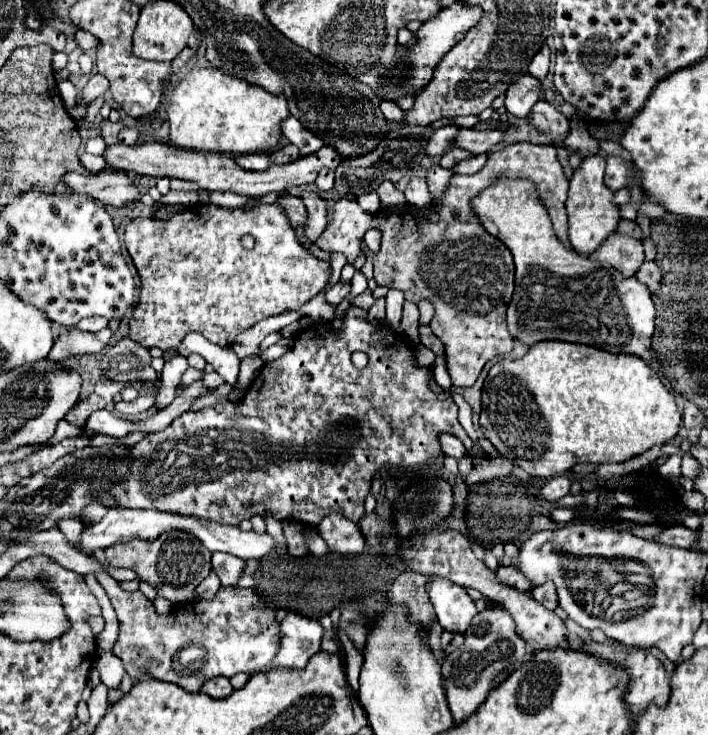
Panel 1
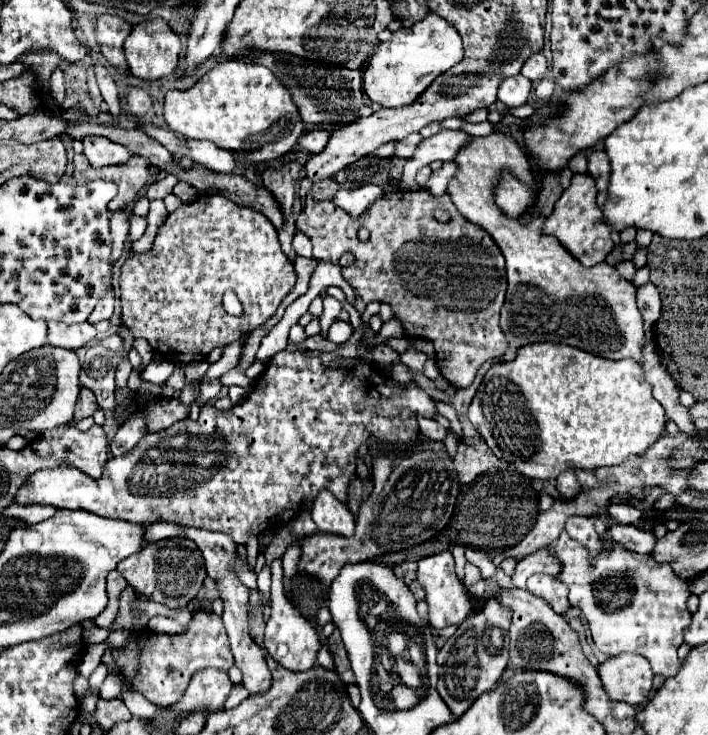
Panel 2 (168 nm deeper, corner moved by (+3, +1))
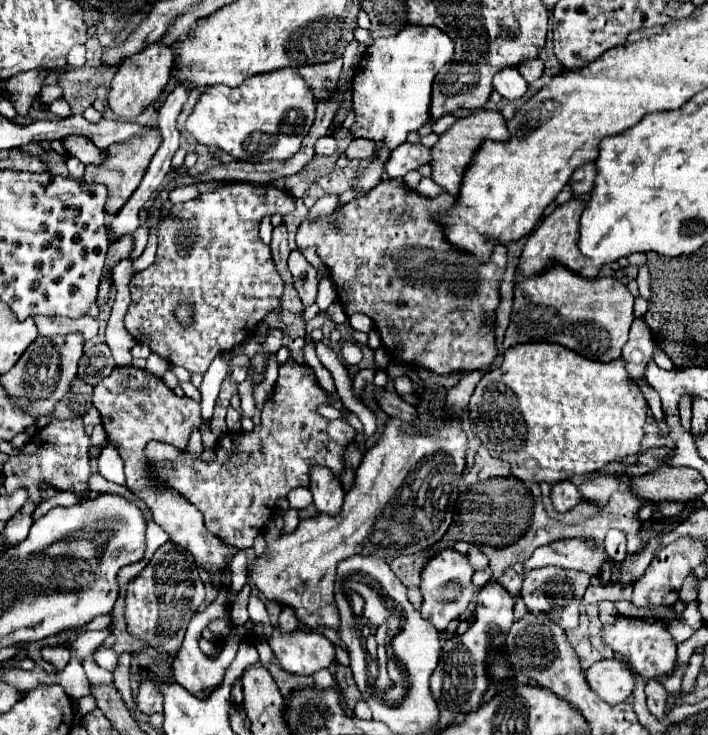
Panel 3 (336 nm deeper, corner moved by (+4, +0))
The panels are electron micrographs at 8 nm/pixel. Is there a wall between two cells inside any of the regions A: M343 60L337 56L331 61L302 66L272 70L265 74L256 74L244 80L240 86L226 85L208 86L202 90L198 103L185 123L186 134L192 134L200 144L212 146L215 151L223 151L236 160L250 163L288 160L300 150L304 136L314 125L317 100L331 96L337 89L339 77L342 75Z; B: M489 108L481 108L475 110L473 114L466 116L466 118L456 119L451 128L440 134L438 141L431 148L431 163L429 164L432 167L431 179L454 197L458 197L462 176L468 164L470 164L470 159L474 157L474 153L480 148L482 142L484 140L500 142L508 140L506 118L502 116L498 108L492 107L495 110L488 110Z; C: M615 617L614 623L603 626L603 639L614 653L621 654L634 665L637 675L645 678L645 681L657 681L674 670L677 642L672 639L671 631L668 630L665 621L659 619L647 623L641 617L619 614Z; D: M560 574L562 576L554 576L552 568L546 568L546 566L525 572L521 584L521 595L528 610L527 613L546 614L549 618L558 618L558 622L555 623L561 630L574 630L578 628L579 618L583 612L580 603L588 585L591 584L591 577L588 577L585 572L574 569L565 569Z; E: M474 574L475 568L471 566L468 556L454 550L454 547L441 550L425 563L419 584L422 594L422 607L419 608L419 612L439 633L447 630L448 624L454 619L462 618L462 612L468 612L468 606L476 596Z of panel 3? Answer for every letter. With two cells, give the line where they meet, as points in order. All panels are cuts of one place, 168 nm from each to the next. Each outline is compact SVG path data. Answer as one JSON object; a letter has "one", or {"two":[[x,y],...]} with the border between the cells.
{"A":{"two":[[299,69],[298,72],[311,89],[312,96],[316,100]]},"B":"one","C":"one","D":"one","E":"one"}

